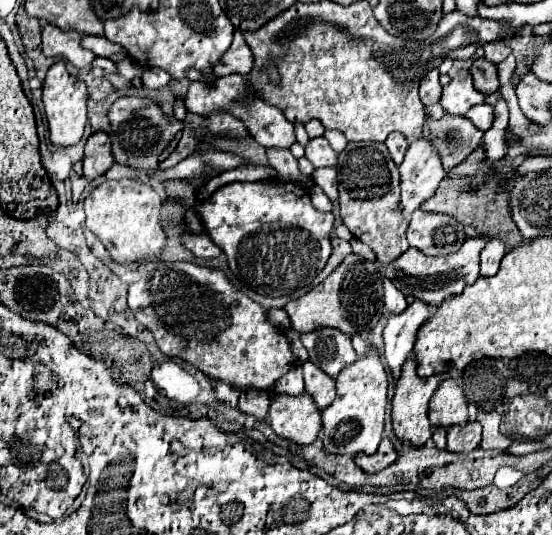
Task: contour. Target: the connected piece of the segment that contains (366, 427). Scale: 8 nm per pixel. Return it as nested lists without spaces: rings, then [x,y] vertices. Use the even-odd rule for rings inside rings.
[[[374,348],[352,366],[346,366],[336,378],[336,400],[322,412],[322,442],[326,454],[356,456],[358,452],[374,454],[384,432],[388,378]]]

